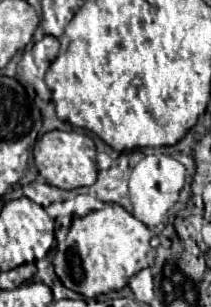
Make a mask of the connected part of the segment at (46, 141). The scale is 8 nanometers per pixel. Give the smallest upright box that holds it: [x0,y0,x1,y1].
[33,131,97,189]

